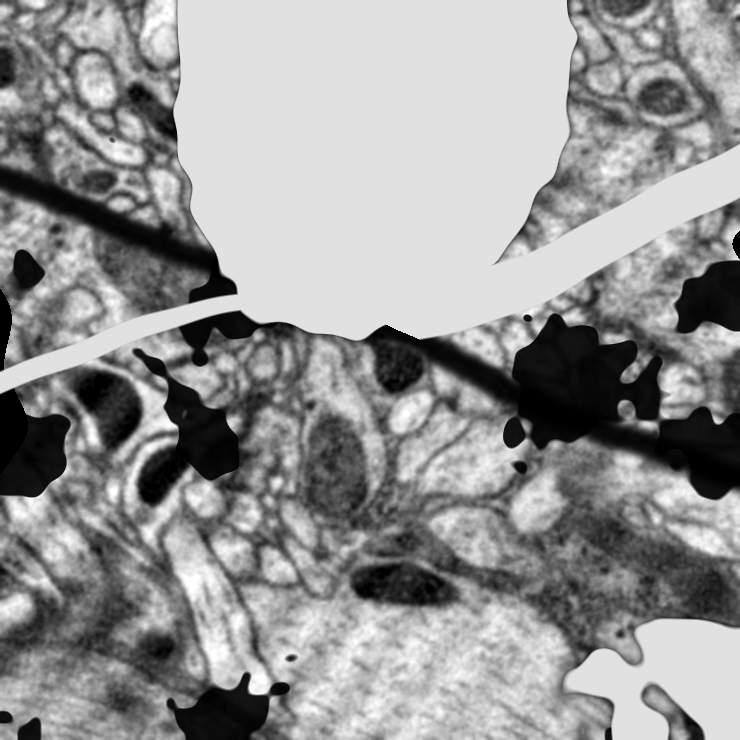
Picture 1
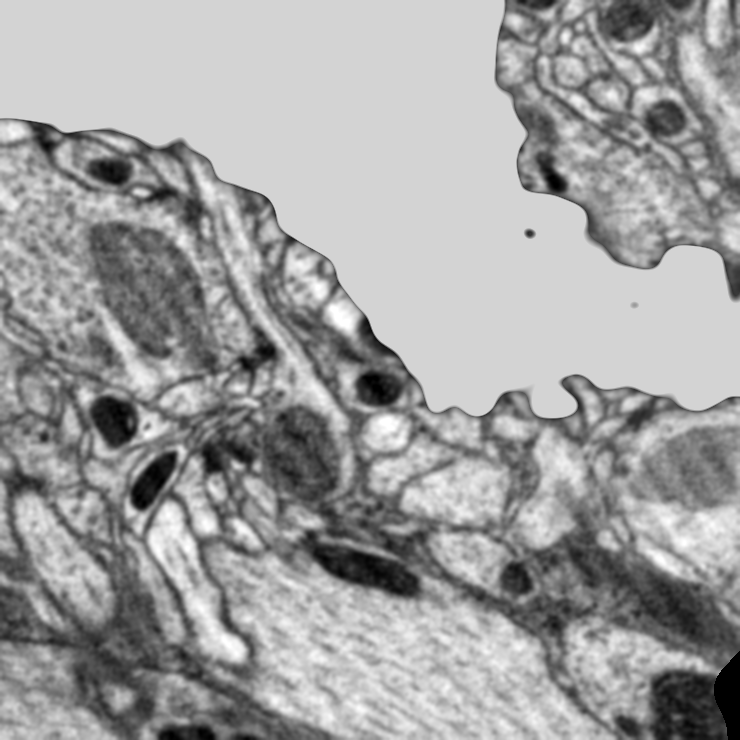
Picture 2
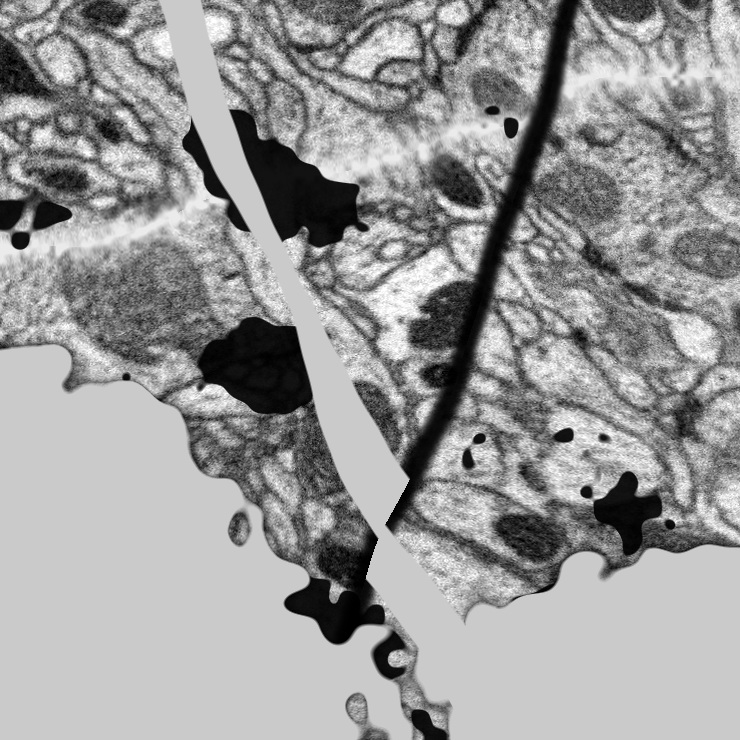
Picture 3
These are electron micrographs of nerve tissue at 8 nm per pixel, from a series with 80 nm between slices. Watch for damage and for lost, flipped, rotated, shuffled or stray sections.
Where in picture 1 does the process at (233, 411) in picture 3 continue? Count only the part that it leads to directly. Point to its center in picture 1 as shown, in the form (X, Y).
(194, 381)

